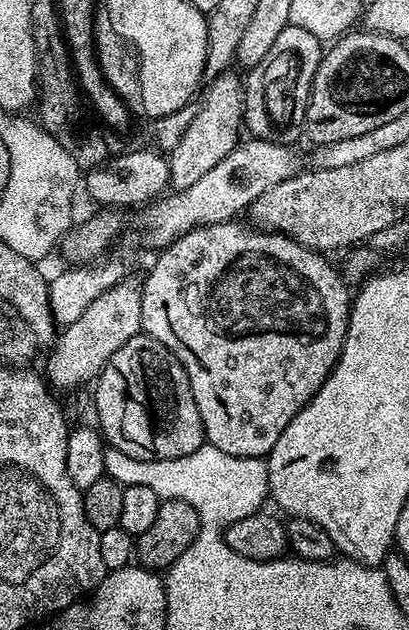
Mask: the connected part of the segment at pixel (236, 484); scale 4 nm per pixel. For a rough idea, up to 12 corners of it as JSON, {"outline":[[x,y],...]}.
{"outline":[[202,453],[206,501],[189,505],[225,531],[263,508],[270,486],[263,458]]}

